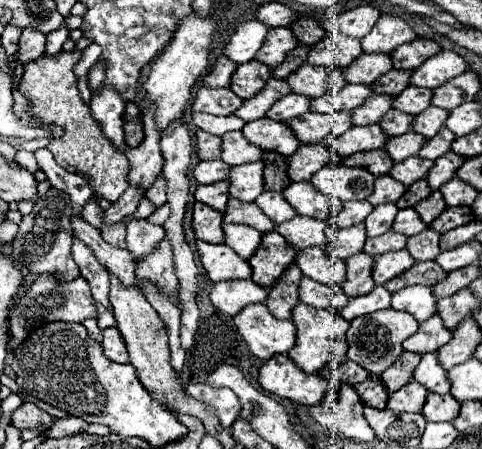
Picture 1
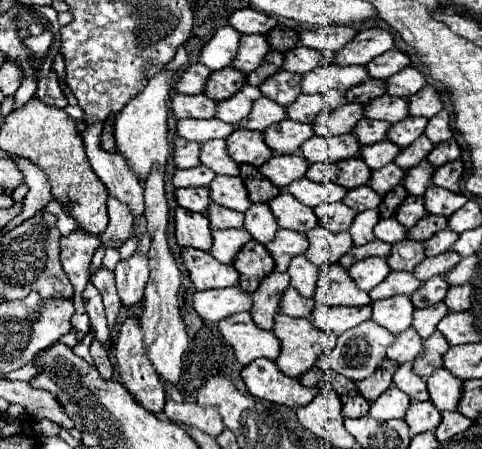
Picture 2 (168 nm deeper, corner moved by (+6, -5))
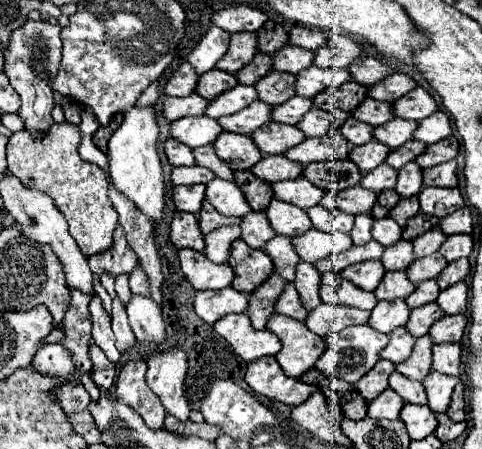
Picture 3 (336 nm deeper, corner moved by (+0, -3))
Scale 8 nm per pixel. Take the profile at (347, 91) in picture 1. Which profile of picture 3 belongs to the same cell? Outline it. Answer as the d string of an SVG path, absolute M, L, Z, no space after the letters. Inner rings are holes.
M290 97L286 103L276 105L272 109L272 121L276 123L286 123L286 125L296 125L300 121L300 117L304 113L308 113L312 109L312 101L304 99L304 97Z

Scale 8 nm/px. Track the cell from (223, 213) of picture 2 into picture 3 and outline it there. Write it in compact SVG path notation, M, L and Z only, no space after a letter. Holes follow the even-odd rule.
M208 201L202 203L202 209L198 213L198 225L204 235L222 227L222 225L238 225L238 223L240 223L238 217L224 217L224 215L216 213L216 209L212 209L212 205Z

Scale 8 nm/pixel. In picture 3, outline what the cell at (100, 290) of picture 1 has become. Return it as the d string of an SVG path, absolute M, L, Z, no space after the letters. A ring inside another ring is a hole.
M98 297L90 301L90 313L92 313L92 343L96 343L104 351L104 355L116 365L120 361L120 351L114 345L110 317L106 315L102 301Z

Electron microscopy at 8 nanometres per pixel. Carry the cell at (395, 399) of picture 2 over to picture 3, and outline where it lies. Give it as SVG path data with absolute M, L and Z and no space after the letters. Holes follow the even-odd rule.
M386 389L380 393L374 401L368 403L368 417L372 419L396 419L404 401L398 393L392 393L392 389Z

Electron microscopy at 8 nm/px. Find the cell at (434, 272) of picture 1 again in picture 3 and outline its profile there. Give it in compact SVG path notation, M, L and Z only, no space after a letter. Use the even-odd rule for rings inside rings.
M392 271L392 273L384 273L374 295L376 295L378 301L384 301L384 299L392 301L392 299L398 299L398 297L406 299L412 291L414 291L414 285L406 277L406 273L404 271Z

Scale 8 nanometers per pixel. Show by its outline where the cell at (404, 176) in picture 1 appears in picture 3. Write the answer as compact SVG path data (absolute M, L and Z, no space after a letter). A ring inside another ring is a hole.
M382 163L376 169L372 169L370 173L366 173L360 179L360 185L364 189L370 189L374 193L380 193L384 189L392 189L396 185L396 169L392 169L390 165Z

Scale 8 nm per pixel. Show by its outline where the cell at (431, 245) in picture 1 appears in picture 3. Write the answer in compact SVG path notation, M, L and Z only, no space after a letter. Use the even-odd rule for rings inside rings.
M400 239L398 243L394 243L394 245L390 245L390 247L384 249L380 261L382 261L382 265L384 265L386 271L404 271L414 261L412 243Z

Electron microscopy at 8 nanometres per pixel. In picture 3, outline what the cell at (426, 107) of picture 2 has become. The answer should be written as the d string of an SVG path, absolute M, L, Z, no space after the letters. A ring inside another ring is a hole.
M416 87L410 93L406 93L404 97L400 97L400 101L392 103L392 113L394 117L400 119L408 119L408 121L422 121L424 117L430 117L432 113L436 113L436 101L432 99L432 95L422 89Z

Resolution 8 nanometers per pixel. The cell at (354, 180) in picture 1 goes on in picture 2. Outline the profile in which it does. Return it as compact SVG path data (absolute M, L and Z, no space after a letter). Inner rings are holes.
M302 177L300 181L294 181L284 191L292 193L296 199L300 199L300 203L304 203L308 207L318 207L322 203L338 203L348 193L348 189L342 187L342 185L316 183L316 181L310 181L308 177Z

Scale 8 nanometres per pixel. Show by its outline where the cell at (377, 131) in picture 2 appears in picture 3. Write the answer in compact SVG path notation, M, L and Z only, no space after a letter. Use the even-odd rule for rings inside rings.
M348 117L340 125L340 133L350 141L350 145L364 145L364 143L372 141L370 125L364 125L362 121L354 121L354 117Z

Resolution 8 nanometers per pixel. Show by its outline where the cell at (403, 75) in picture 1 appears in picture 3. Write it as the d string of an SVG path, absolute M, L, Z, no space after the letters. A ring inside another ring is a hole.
M348 81L340 87L322 91L318 97L312 99L312 103L316 107L322 107L322 103L332 103L336 109L352 113L362 99L364 99L364 85L356 85L354 81Z

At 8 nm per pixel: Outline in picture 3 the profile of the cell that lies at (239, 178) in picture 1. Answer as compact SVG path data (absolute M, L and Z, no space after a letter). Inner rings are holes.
M218 177L206 183L206 199L212 203L212 207L218 213L228 217L244 217L250 211L236 183L220 181Z

